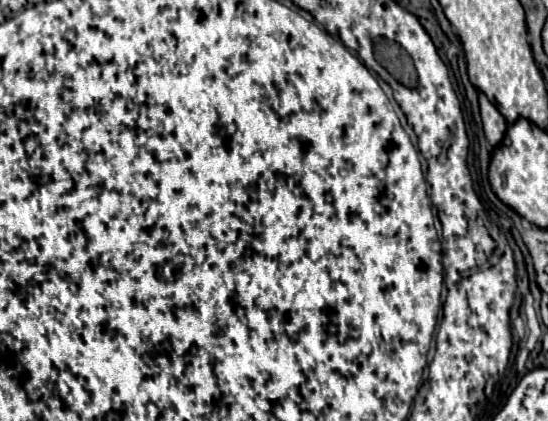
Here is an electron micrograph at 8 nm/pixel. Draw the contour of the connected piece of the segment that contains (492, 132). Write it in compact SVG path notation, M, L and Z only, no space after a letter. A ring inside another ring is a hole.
M479 93L479 109L481 109L481 121L483 121L485 137L495 147L503 139L503 135L505 135L507 121L483 93Z

